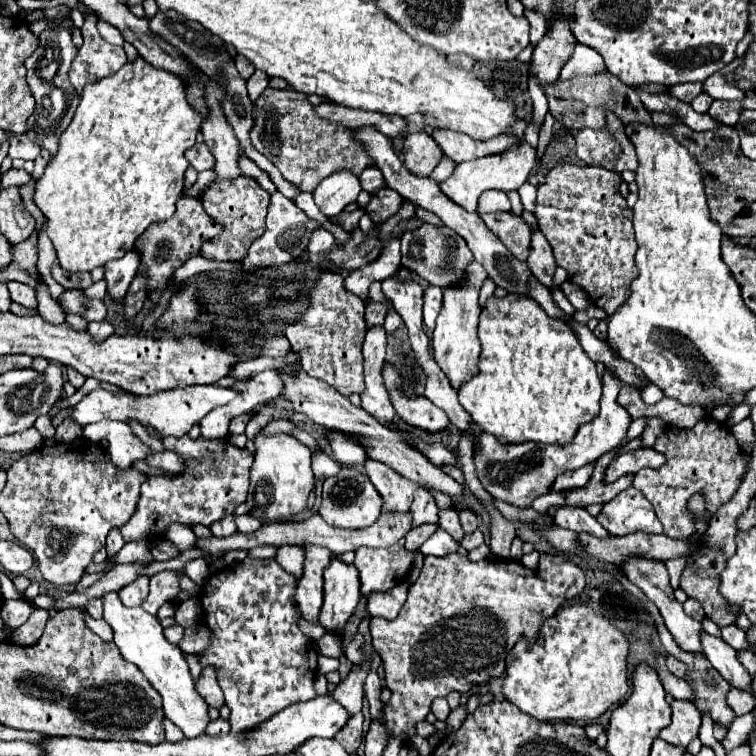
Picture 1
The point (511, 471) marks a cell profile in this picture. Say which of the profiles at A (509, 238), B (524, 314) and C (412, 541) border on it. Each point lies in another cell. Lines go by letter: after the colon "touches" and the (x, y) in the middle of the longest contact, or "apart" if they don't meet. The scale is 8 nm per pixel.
A: apart
B: touches (544, 443)
C: apart

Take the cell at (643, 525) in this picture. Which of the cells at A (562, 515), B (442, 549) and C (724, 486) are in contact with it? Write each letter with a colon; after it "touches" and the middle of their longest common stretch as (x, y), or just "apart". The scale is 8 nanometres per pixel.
A: touches (604, 527)
B: apart
C: touches (651, 505)

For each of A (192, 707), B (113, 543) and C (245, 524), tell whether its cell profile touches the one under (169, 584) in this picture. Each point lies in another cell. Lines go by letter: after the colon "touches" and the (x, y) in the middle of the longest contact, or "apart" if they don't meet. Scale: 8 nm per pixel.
A: touches (148, 611)
B: apart
C: apart

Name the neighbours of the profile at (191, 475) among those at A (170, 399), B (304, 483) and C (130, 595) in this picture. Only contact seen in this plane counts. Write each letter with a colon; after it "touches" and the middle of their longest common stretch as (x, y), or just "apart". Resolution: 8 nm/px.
A: touches (165, 436)
B: touches (249, 477)
C: apart

